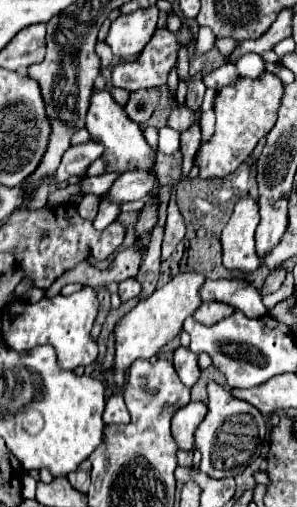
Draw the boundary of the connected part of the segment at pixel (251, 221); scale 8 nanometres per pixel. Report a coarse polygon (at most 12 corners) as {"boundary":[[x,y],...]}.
{"boundary":[[242,197],[222,229],[224,267],[260,267],[258,203]]}

